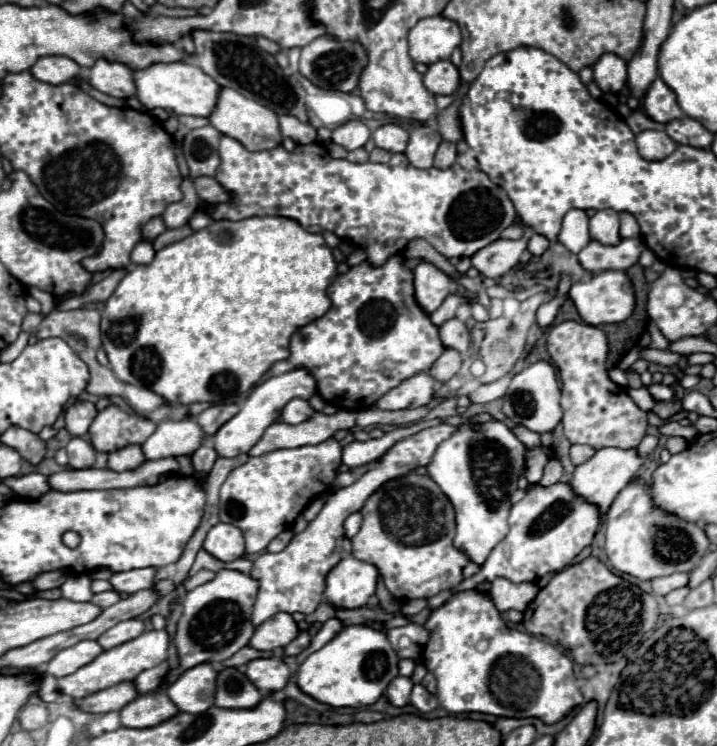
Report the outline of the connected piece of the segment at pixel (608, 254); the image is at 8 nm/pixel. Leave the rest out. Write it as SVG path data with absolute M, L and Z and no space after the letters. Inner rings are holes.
M642 237L622 239L618 245L602 245L598 241L590 241L578 253L578 261L590 273L598 273L606 269L628 269L638 261L644 249L646 245Z

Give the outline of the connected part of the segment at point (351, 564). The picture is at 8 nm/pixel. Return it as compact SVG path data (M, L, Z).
M350 555L328 573L324 597L336 607L358 609L376 593L378 575L378 567Z

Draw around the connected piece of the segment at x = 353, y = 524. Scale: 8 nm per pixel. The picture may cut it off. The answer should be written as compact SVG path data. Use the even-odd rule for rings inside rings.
M352 513L352 515L344 521L346 537L348 537L348 539L352 539L352 537L360 531L360 525L362 525L362 515L360 515L360 513Z

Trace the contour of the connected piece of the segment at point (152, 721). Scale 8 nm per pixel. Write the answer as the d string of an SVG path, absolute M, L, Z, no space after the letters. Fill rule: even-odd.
M164 691L138 695L130 705L120 711L120 721L124 727L146 729L154 727L178 713L178 707L166 697Z

